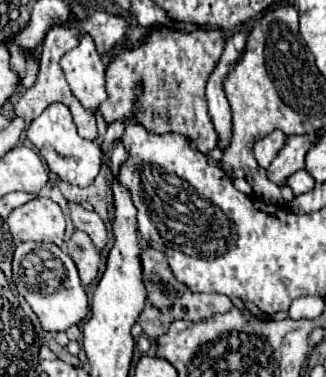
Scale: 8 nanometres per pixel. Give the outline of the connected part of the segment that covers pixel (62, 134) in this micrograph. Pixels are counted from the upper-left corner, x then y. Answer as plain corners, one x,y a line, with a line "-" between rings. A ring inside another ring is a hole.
52,103
50,107
46,107
44,113
28,125
26,133
28,133
28,139
34,143
34,147
38,149
38,153
48,163
50,171
56,173
62,181
66,181
70,185
78,185
78,187
88,187
94,181
94,177
98,175
100,147
98,147
98,143
86,141
78,135
76,125
72,121
72,113
66,105

